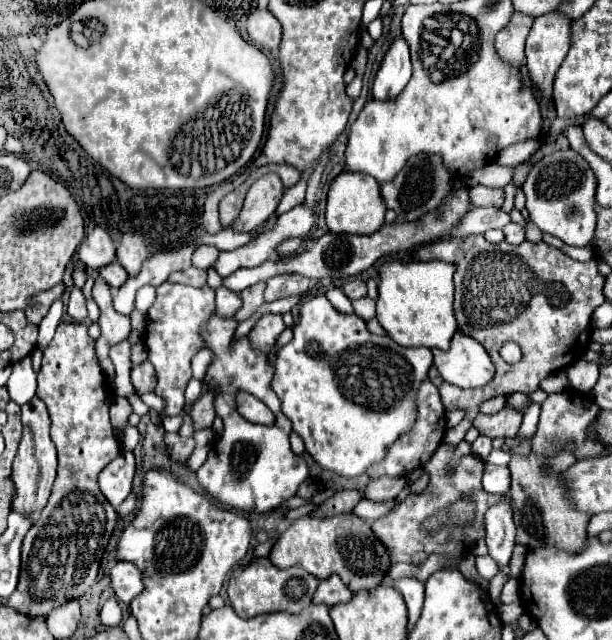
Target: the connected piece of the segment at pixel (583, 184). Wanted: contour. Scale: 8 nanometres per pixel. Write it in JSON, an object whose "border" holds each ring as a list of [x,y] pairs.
{"border":[[[572,149],[544,157],[530,169],[522,185],[530,221],[534,221],[534,225],[542,233],[554,235],[566,245],[574,247],[584,247],[594,239],[596,231],[594,189],[596,189],[596,177],[590,165],[582,157],[578,157],[578,153],[574,153]]]}

